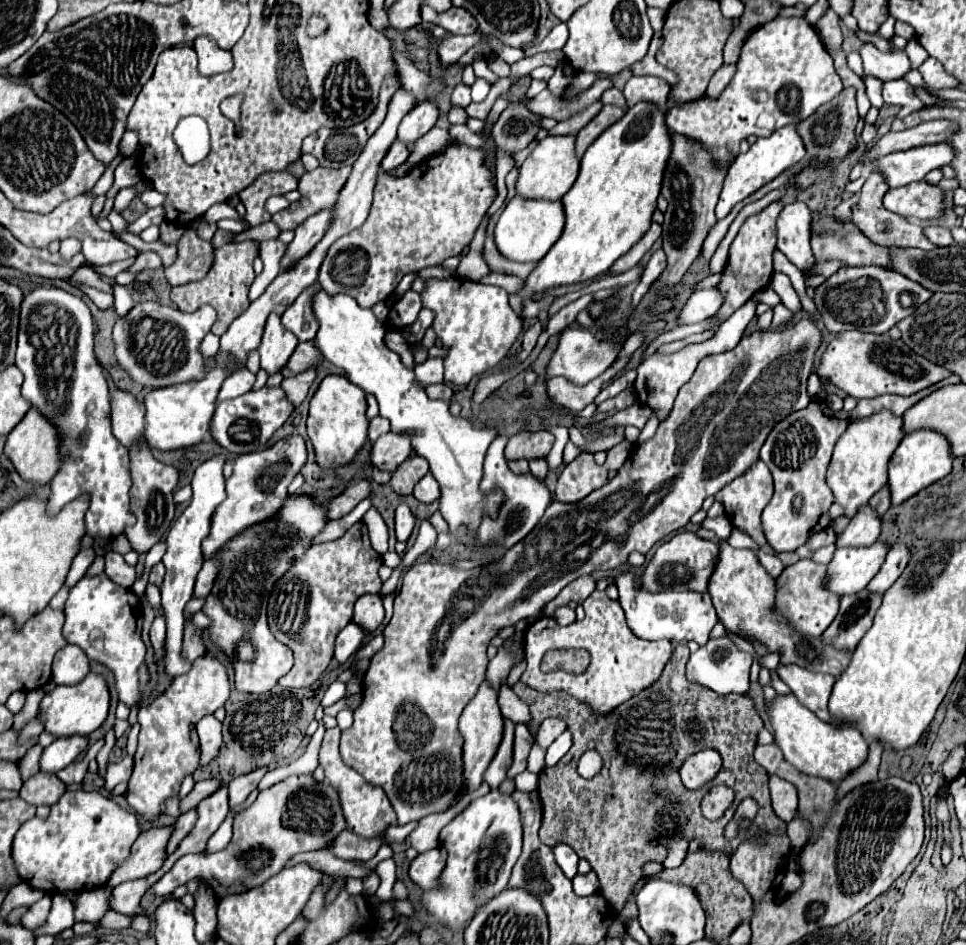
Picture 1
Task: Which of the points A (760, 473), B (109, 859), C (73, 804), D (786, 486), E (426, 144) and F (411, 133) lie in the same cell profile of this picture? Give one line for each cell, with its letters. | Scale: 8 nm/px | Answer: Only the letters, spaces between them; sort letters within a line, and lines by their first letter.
A
B C
D
E
F

